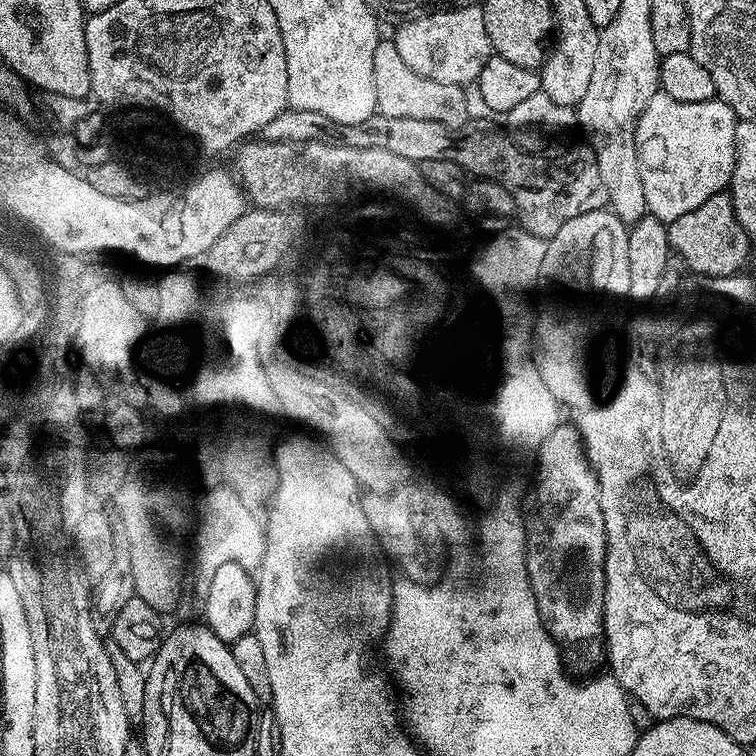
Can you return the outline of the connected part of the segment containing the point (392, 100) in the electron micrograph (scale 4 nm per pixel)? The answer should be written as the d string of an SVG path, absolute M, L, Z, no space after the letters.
M377 39L372 46L372 94L374 108L381 116L390 118L426 118L430 122L442 122L451 128L462 128L469 123L466 112L465 89L459 84L447 84L446 82L434 82L434 78L422 78L422 74L414 74L406 62L402 62L402 54L398 54L395 39Z

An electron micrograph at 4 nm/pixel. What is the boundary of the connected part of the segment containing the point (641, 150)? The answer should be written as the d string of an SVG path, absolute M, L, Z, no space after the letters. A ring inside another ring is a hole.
M658 90L654 98L646 102L646 110L642 110L638 118L636 145L642 187L646 190L651 215L670 222L674 218L682 218L682 214L690 214L690 210L698 210L706 198L714 198L714 194L725 191L725 181L723 184L716 180L714 169L696 165L699 160L712 160L716 156L715 150L704 144L711 142L712 136L708 131L712 128L712 120L719 116L732 121L737 119L734 109L719 98L706 102L678 102L678 98L670 98ZM700 128L704 133L700 133Z

